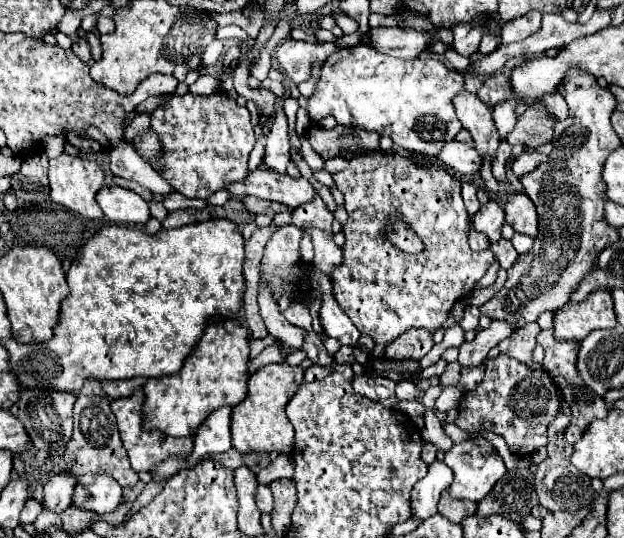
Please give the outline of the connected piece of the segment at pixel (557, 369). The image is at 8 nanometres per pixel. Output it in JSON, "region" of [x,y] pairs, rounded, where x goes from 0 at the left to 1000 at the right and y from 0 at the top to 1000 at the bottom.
{"region":[[[869,613],[869,617],[862,621],[862,639],[865,639],[865,643],[872,647],[872,654],[875,654],[872,673],[869,673],[872,684],[891,703],[891,710],[897,714],[897,725],[904,729],[904,740],[907,740],[910,755],[917,758],[917,781],[913,781],[913,788],[910,788],[910,796],[907,796],[907,803],[904,803],[904,814],[907,814],[910,825],[920,825],[920,822],[933,810],[933,803],[939,799],[939,792],[942,792],[949,781],[955,781],[955,777],[971,777],[974,758],[971,758],[965,736],[952,732],[946,721],[939,721],[939,714],[936,714],[933,703],[926,699],[926,688],[923,688],[923,658],[926,658],[926,643],[929,643],[926,636],[894,636],[894,632],[888,632],[885,613]]]}

